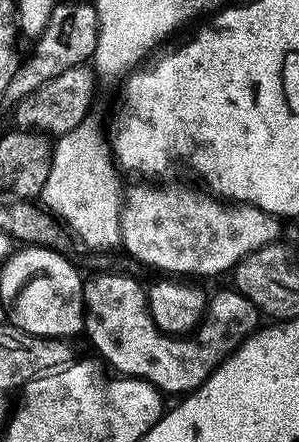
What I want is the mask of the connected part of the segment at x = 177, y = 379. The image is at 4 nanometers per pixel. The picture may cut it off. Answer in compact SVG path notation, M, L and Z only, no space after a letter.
M95 274L83 283L83 328L85 338L95 345L100 359L116 375L128 378L144 378L149 384L159 389L164 396L186 396L199 386L229 355L243 343L244 338L260 329L261 315L249 299L241 296L234 288L219 290L207 300L207 311L203 319L190 334L176 336L166 334L157 324L153 324L153 316L147 310L147 292L144 283L139 283L127 274Z

